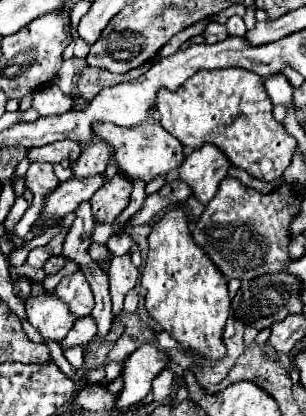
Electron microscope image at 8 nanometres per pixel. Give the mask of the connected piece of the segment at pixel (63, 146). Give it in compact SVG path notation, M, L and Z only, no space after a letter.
M60 140L28 152L30 162L38 160L38 162L52 162L52 164L60 164L62 160L76 160L78 156L80 156L80 144L72 140Z

